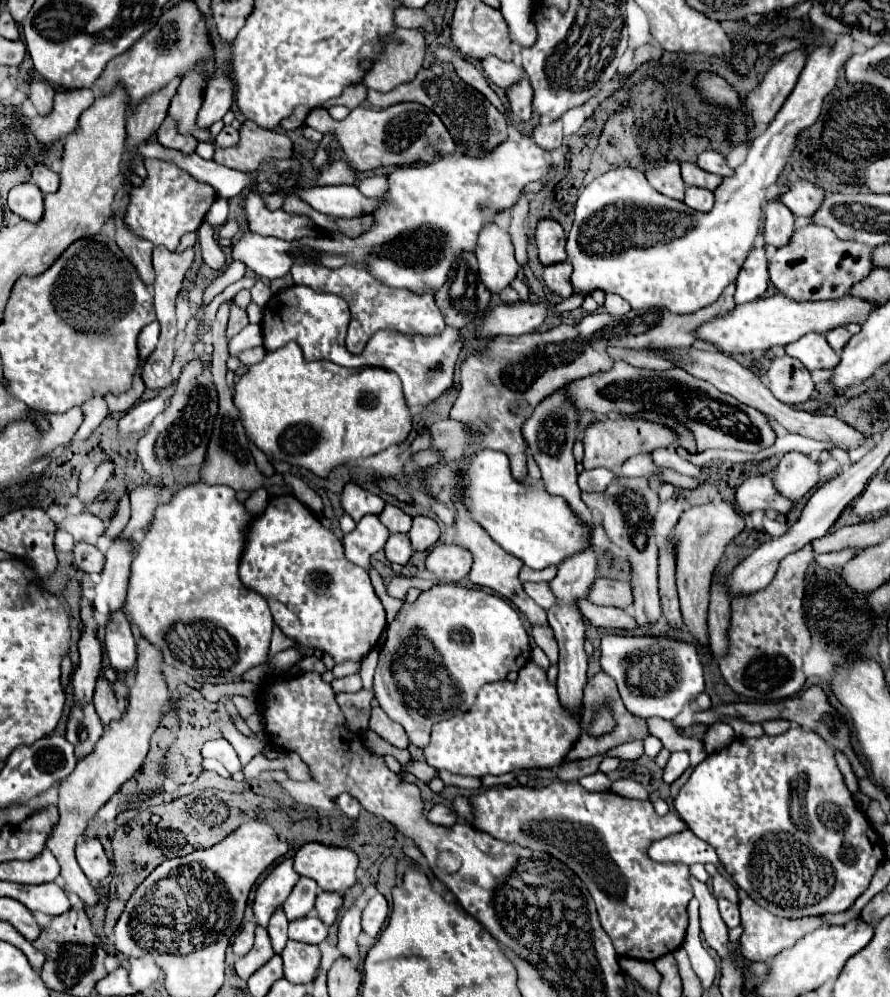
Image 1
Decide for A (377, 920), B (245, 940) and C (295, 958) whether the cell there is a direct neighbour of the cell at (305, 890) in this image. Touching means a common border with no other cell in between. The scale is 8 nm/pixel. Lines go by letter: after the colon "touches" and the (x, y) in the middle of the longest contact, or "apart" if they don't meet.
A: apart
B: apart
C: apart

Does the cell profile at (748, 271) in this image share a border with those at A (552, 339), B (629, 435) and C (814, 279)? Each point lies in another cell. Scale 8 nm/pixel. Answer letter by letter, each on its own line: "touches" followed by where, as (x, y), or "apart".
A: touches (734, 293)
B: apart
C: touches (769, 277)

